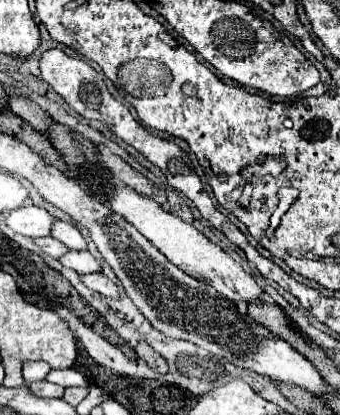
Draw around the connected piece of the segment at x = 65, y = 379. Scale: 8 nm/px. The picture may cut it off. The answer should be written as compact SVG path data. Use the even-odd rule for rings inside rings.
M65 369L65 371L49 371L45 377L49 383L61 385L61 387L87 387L89 381L83 373L75 369Z

